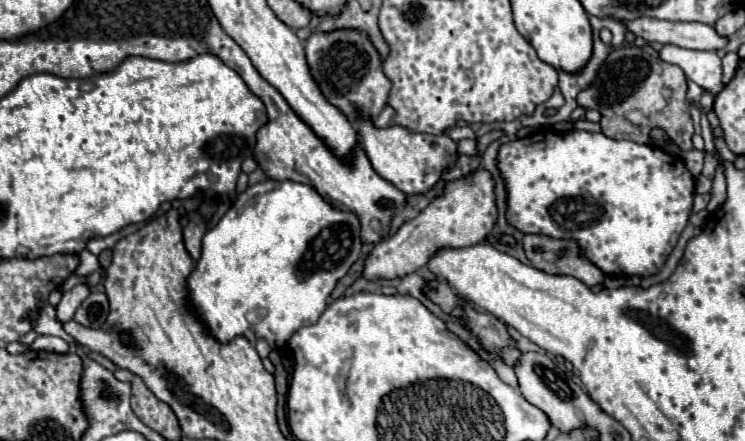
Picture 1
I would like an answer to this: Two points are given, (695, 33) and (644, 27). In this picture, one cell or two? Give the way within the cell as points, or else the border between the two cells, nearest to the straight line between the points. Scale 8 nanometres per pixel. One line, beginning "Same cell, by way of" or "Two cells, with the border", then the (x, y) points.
Same cell, by way of (669, 33)

